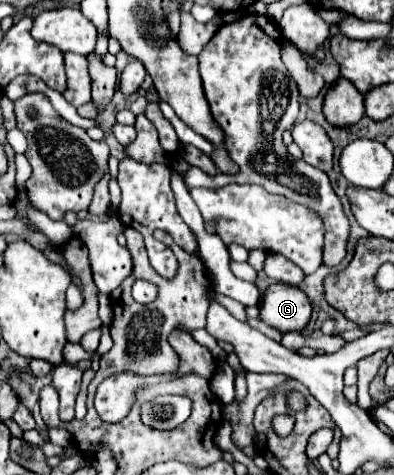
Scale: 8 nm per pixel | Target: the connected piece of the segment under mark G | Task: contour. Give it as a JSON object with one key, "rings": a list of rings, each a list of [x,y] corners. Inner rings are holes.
{"rings":[[[272,284],[260,304],[260,320],[274,326],[280,334],[302,332],[312,316],[308,296],[290,284]]]}

